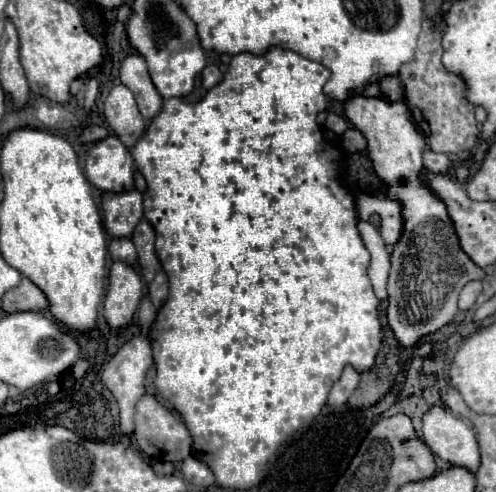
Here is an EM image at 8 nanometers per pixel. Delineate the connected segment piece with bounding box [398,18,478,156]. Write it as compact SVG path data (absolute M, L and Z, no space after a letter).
M424 18L422 32L418 38L418 48L414 60L400 68L400 80L404 84L406 104L410 114L414 116L416 124L420 126L422 134L426 136L428 146L434 152L442 154L460 154L470 150L478 142L478 122L474 118L474 104L466 100L466 82L448 72L442 64L442 30L430 20Z

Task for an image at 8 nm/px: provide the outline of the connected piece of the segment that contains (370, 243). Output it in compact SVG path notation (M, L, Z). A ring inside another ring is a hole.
M360 220L358 230L360 230L360 236L362 236L362 240L364 240L364 244L372 256L368 276L372 280L374 292L380 300L386 300L388 298L386 286L388 286L388 272L390 272L390 252L386 248L380 232L372 224Z

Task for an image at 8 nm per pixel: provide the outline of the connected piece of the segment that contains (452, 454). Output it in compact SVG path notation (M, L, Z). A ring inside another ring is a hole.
M432 408L424 416L426 446L452 466L468 468L476 474L480 468L480 450L474 430L446 408Z

